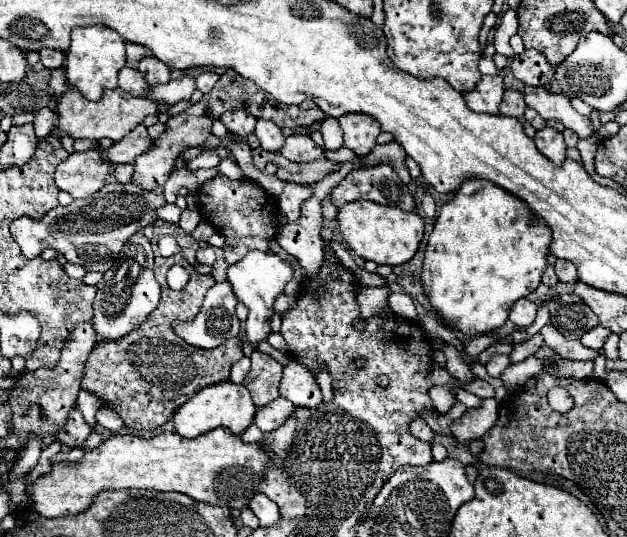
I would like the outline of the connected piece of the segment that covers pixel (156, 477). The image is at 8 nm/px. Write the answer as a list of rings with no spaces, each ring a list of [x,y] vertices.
[[[221,427],[209,433],[203,433],[195,439],[185,439],[185,437],[179,437],[177,433],[161,433],[149,439],[133,437],[133,435],[113,435],[93,451],[85,451],[81,461],[77,463],[51,465],[51,471],[47,475],[37,477],[37,481],[31,485],[29,501],[37,515],[55,519],[55,517],[79,515],[87,511],[87,507],[91,507],[93,497],[99,495],[99,491],[119,491],[119,489],[135,487],[135,489],[153,489],[153,491],[177,491],[193,497],[195,501],[205,501],[205,503],[221,505],[229,509],[235,509],[235,507],[243,509],[247,507],[251,495],[259,491],[259,483],[263,479],[263,473],[269,461],[271,457],[261,449],[261,443],[247,445],[241,441],[241,437],[235,437]]]

